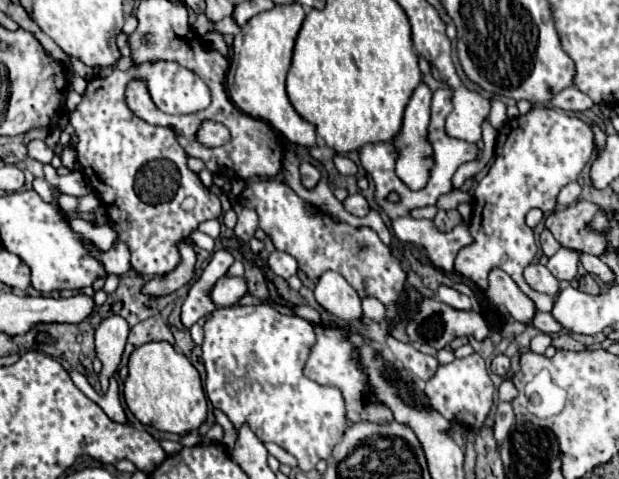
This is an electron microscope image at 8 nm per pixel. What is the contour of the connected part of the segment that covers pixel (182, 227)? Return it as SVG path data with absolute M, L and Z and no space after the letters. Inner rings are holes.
M156 62L156 64L142 64L142 66L132 66L130 70L120 72L118 68L102 78L94 76L88 80L86 92L82 94L82 102L70 112L70 126L74 128L74 134L78 136L76 144L76 154L78 154L78 164L94 188L94 192L100 196L102 206L108 214L108 220L112 228L118 232L118 240L126 242L130 246L132 254L132 268L138 274L146 276L164 276L172 272L180 264L180 254L176 254L176 242L186 240L200 222L210 220L210 218L220 218L222 208L220 200L216 194L212 194L194 174L188 166L186 160L188 156L176 142L176 136L172 130L162 128L162 126L152 126L144 122L142 118L136 118L134 112L126 106L126 86L134 80L140 80L146 84L146 88L204 88L204 82L190 72L188 68L182 68L176 62ZM186 196L194 196L198 200L198 206L194 210L182 210L182 202Z

